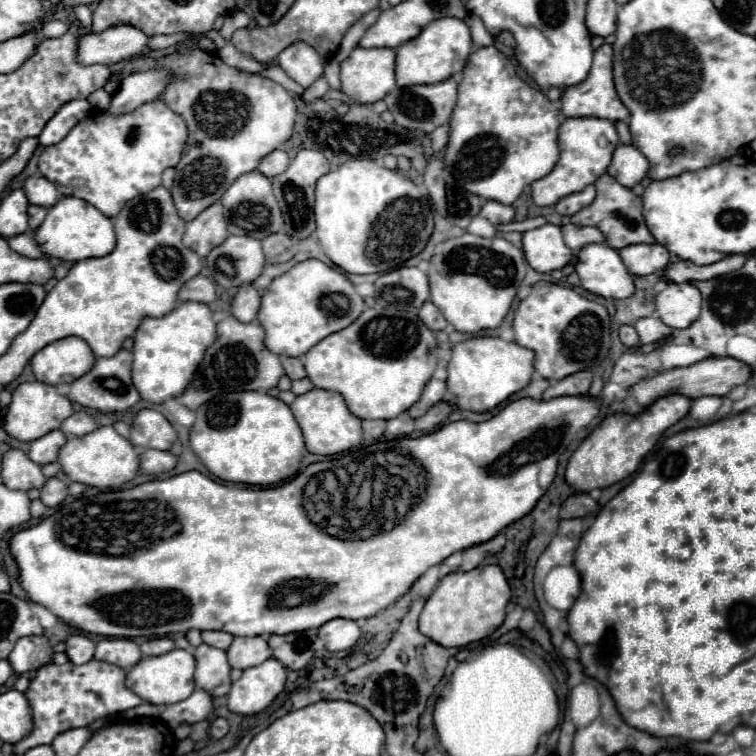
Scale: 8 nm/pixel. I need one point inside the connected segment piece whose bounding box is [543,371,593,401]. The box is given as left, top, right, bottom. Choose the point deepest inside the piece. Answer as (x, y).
(578, 384)

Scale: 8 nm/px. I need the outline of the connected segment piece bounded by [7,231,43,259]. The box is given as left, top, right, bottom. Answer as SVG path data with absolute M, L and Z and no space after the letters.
M29 231L23 233L23 235L15 235L15 237L7 239L7 243L9 243L9 247L11 247L13 251L17 251L17 253L21 253L21 255L25 255L25 257L31 257L31 259L43 257L41 247L35 243L33 233L29 233Z

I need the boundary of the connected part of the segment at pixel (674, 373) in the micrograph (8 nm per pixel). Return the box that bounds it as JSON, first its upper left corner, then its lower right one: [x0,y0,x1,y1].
[625,357,751,413]

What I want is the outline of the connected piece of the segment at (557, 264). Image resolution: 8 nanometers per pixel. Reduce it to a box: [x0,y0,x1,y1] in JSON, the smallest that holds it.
[523,223,573,273]

